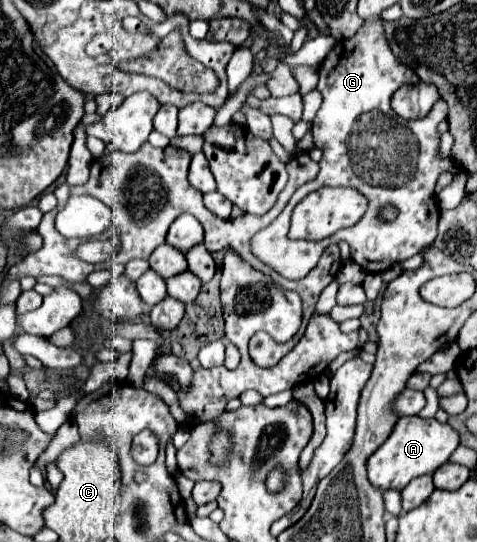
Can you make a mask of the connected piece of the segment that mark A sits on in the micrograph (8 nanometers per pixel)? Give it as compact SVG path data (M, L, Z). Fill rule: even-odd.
M401 417L387 441L369 457L367 475L377 487L401 491L411 479L421 475L431 475L437 467L449 461L451 453L459 447L459 433L449 423L439 423L437 419L425 417Z

